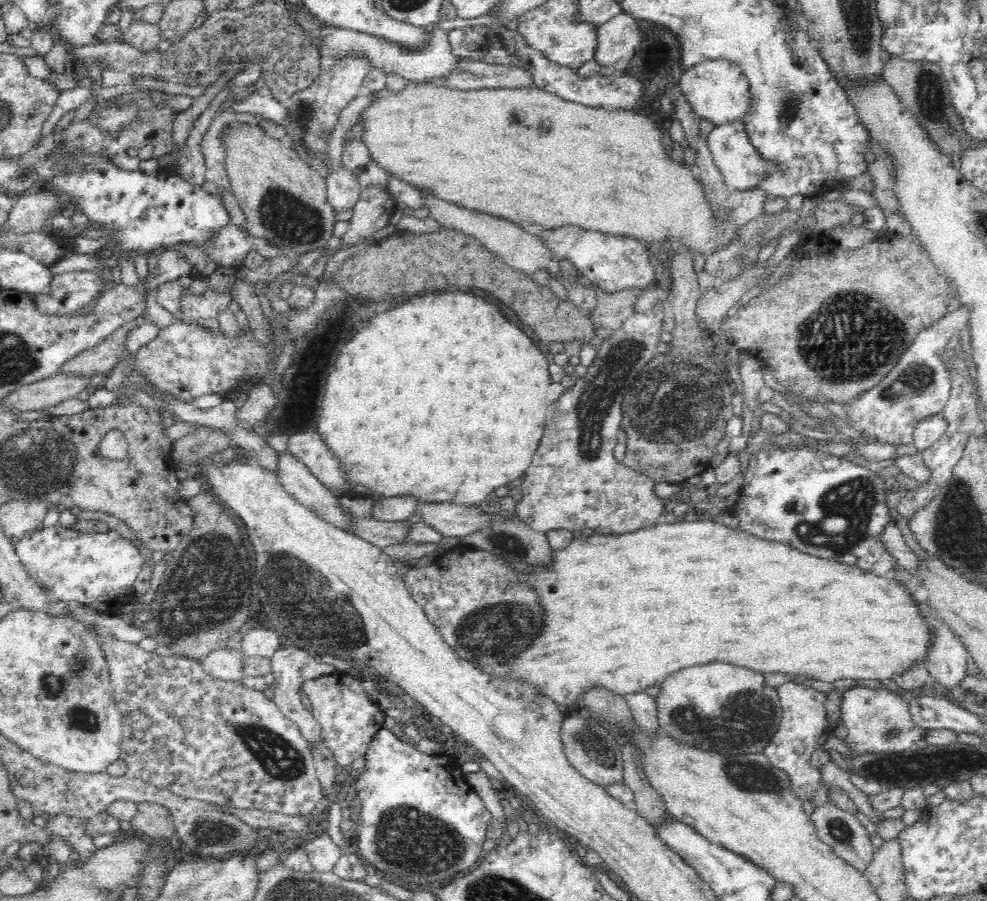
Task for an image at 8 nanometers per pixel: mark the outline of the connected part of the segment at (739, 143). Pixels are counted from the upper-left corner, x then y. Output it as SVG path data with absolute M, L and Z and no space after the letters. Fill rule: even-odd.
M734 118L728 122L722 122L713 128L707 137L713 161L726 185L726 191L732 194L733 190L743 191L759 186L759 184L772 175L786 175L787 166L773 158L766 158L750 142L748 133L745 131L743 118Z

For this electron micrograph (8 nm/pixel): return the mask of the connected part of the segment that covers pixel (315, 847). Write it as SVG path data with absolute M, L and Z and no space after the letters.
M327 833L312 840L302 840L300 846L309 856L314 870L323 873L332 871L344 854Z

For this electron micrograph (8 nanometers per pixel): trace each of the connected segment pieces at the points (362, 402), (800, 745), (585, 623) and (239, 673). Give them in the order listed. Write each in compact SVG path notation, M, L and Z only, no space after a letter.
M452 292L436 296L426 294L416 300L404 302L390 312L376 316L364 330L360 330L350 342L344 344L346 346L340 349L338 362L334 364L334 370L330 372L330 378L327 380L326 396L317 433L328 447L328 451L332 453L332 457L339 463L339 468L351 490L360 486L364 488L365 494L380 498L410 496L414 497L415 502L424 505L454 503L472 506L485 500L486 496L492 494L496 488L514 482L532 465L534 452L544 432L550 404L546 394L552 382L548 372L549 354L539 349L522 329L510 324L496 306L470 294L452 294Z
M788 682L777 688L781 709L783 710L778 730L771 736L770 742L764 746L763 753L770 759L770 763L784 771L790 781L790 791L798 801L810 802L812 806L823 807L830 803L833 784L823 777L821 768L812 766L810 758L818 748L817 742L829 732L834 724L828 720L828 693L818 691L804 684Z
M711 518L710 520L700 522L682 522L679 520L678 522L674 522L674 524L660 521L658 524L652 526L652 528L643 528L627 533L614 533L611 536L598 534L583 535L581 539L574 539L568 548L556 551L554 558L556 558L556 566L554 566L554 570L544 570L539 567L534 570L534 572L538 570L538 572L534 574L534 576L536 576L536 582L534 582L534 584L538 586L538 590L540 590L540 594L542 594L542 606L546 608L546 616L550 616L548 622L546 622L546 630L544 630L544 634L540 636L540 640L534 642L534 648L526 650L526 652L520 656L520 660L516 660L516 662L510 666L510 672L506 670L504 674L522 676L522 678L526 678L526 680L538 684L540 689L542 689L546 695L551 696L566 712L574 709L576 698L578 698L588 686L592 686L592 684L602 684L602 686L606 686L606 688L612 688L616 694L624 696L631 694L632 692L636 693L639 691L645 691L646 688L650 688L650 686L661 687L660 684L662 684L662 682L666 680L666 676L670 676L672 672L682 670L682 668L686 668L686 666L694 666L694 664L706 664L706 662L712 662L712 660L730 660L732 664L742 664L742 666L748 666L748 668L760 670L760 672L786 672L786 674L800 674L800 676L816 678L816 680L823 680L826 682L835 681L838 680L838 678L854 678L854 680L864 684L875 684L878 680L894 680L896 677L901 677L902 674L906 674L908 670L912 670L914 666L916 666L916 668L918 665L924 665L924 667L926 667L927 662L929 661L929 652L933 647L935 624L929 622L928 612L922 614L925 610L920 608L920 601L916 602L916 598L912 596L912 592L910 592L908 587L902 584L902 582L894 579L892 574L889 576L880 576L879 574L874 574L869 570L860 568L855 564L846 564L845 562L834 558L818 558L818 556L812 556L812 554L808 554L808 552L798 552L798 548L790 547L790 544L768 542L768 540L744 532L739 527L737 529L729 528L722 523L720 518Z
M226 646L213 650L202 661L212 676L223 680L242 681L248 677L248 673L244 672L247 658L240 646L238 648Z

